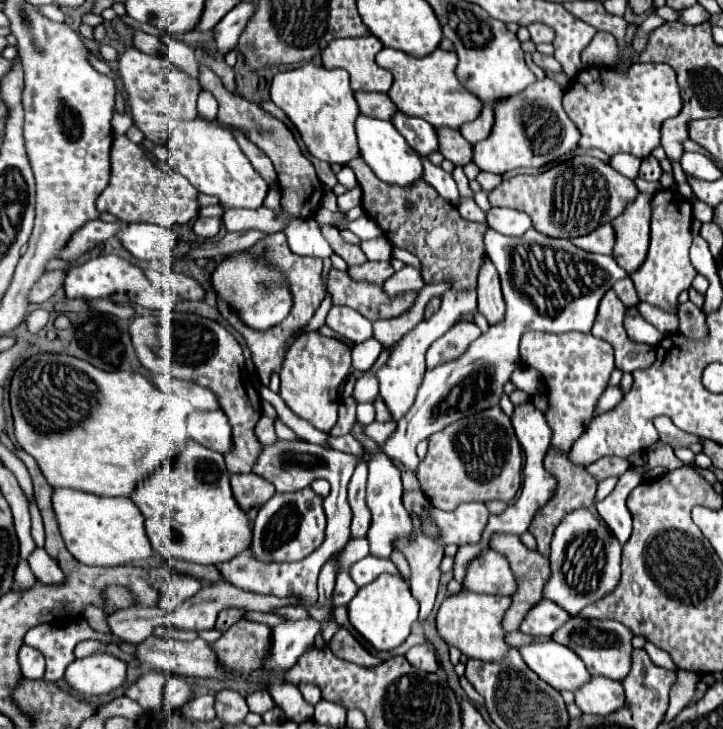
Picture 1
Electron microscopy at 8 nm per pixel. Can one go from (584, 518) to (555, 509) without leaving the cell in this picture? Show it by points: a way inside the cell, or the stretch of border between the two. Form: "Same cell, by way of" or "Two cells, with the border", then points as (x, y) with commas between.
Two cells, with the border (550, 556), (550, 544), (555, 529), (561, 523), (562, 518), (566, 514), (591, 507), (594, 504)

